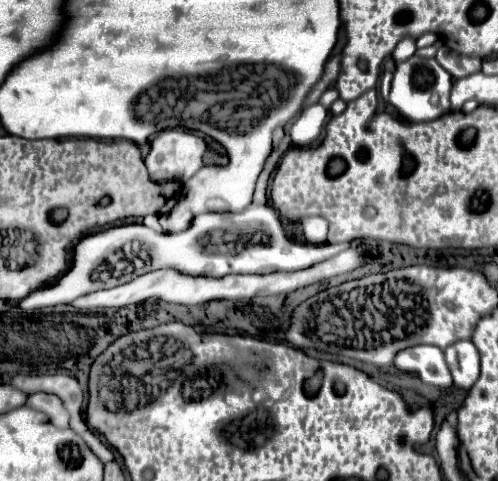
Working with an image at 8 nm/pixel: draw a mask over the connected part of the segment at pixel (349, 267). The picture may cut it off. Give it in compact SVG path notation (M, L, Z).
M348 248L340 254L336 254L330 260L324 260L312 268L300 270L300 272L274 272L268 276L224 276L224 278L210 278L210 276L188 276L182 274L178 270L172 268L162 268L162 270L154 270L148 274L142 274L126 284L120 284L116 288L110 290L98 290L92 292L88 296L80 296L78 300L72 302L74 308L78 310L92 310L92 308L122 308L128 304L140 304L148 298L156 298L156 300L164 300L170 304L180 304L180 306L198 306L198 304L206 304L210 300L240 300L240 298L252 298L256 294L286 294L286 292L294 292L298 288L352 272L356 268L360 268L364 264L366 256L362 250L356 248Z

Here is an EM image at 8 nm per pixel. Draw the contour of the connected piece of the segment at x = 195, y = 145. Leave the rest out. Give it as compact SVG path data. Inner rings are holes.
M164 130L152 144L146 156L146 168L156 182L188 180L202 168L206 144L202 138L184 130Z

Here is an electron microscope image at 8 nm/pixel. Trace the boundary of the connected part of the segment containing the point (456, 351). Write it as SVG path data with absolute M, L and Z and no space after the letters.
M460 340L456 344L450 344L446 350L446 362L452 372L454 384L460 388L472 388L472 384L480 376L480 358L470 340Z

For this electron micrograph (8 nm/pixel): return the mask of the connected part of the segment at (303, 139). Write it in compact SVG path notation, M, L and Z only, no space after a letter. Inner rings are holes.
M312 104L312 106L304 108L300 118L290 128L292 146L304 148L304 146L314 144L318 140L320 132L322 132L326 116L328 116L328 110L324 106L320 106L320 104Z

